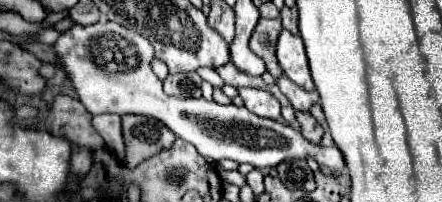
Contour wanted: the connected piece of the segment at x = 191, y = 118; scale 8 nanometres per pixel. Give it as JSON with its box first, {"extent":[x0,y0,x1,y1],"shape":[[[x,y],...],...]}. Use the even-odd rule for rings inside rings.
{"extent":[54,22,346,176],"shape":[[[96,22],[92,26],[80,26],[60,34],[54,44],[56,56],[62,60],[66,76],[72,80],[80,102],[90,114],[142,114],[152,116],[166,124],[178,138],[196,146],[204,158],[222,160],[230,158],[240,164],[248,162],[256,168],[272,168],[288,158],[314,156],[318,164],[326,166],[334,176],[346,170],[342,152],[336,146],[324,148],[310,144],[298,130],[288,124],[266,120],[252,114],[248,108],[234,104],[222,106],[214,100],[198,98],[198,102],[184,102],[182,98],[166,96],[162,80],[152,72],[150,60],[154,58],[152,44],[136,32],[126,30],[116,22]],[[232,132],[240,132],[240,140],[232,138]]]}

